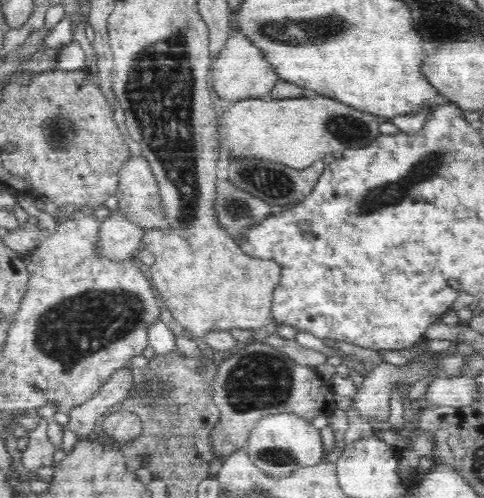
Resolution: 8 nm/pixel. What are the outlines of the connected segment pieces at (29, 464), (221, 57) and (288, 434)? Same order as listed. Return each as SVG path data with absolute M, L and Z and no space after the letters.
M40 417L36 428L28 432L29 443L22 453L20 467L35 471L40 466L52 466L54 444L50 441L47 433L49 421Z
M231 32L226 44L211 63L210 79L215 96L227 104L245 99L261 99L279 82L278 74L241 32Z
M280 413L260 419L249 434L247 446L250 460L271 477L285 477L297 468L316 466L324 456L321 429L294 413Z

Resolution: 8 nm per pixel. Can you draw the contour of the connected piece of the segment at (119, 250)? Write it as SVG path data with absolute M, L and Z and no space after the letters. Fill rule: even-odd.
M113 213L101 224L97 252L112 260L124 260L141 247L144 232L132 225L122 213Z

